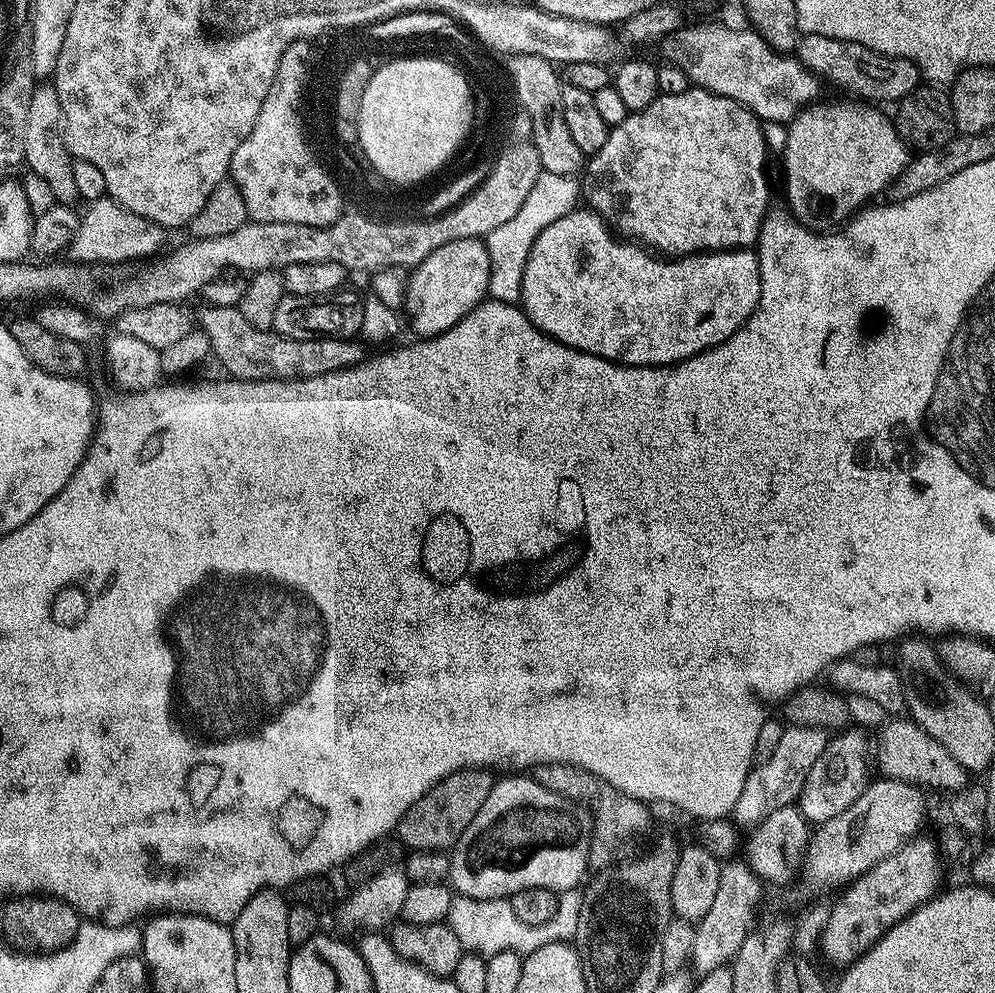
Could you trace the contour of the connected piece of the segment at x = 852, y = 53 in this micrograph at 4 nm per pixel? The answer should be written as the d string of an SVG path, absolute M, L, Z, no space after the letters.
M803 33L799 37L794 55L825 85L833 84L844 92L853 92L856 95L853 97L876 106L899 102L902 98L906 98L906 94L910 94L922 84L920 71L914 62L875 52L858 42L826 38L826 34Z

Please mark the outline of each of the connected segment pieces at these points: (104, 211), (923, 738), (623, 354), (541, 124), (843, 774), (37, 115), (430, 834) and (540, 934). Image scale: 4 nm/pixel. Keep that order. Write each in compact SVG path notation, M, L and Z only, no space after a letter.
M111 198L93 200L85 208L88 209L80 216L78 234L70 249L73 261L89 266L144 262L155 257L165 247L166 230L161 224L142 218L142 214L134 214Z
M892 718L885 723L884 727L875 733L876 736L876 760L874 756L874 768L876 768L881 777L886 780L901 780L907 784L914 784L921 789L938 788L945 794L957 792L959 788L969 783L970 773L958 761L952 757L946 750L946 746L942 746L930 734L926 734L926 730L915 720L911 718Z
M580 206L570 214L558 218L558 222L550 222L550 226L546 226L546 230L542 230L542 234L538 234L538 238L534 238L534 246L530 246L530 258L526 258L526 270L522 274L522 294L519 307L524 309L528 321L534 327L542 330L547 336L560 340L566 346L621 364L650 366L651 364L676 364L680 360L688 360L699 352L705 352L706 349L722 343L748 321L750 314L756 309L758 301L760 301L760 261L755 251L721 250L702 252L676 259L657 258L647 247L617 238L598 213Z
M514 56L507 62L507 71L516 78L515 84L518 85L515 99L520 99L520 108L533 120L530 140L536 146L541 169L550 174L576 176L585 167L586 157L582 150L578 150L578 145L566 126L566 114L562 106L564 84L557 65L541 56Z
M844 730L833 735L822 758L818 758L810 774L806 774L798 807L809 825L819 826L830 822L830 818L838 818L842 810L854 806L856 799L864 793L870 780L870 760L864 757L864 736L865 733L860 730Z
M41 83L30 98L30 114L26 117L26 138L24 139L24 164L27 171L38 174L38 178L46 178L50 182L50 191L58 204L69 206L77 203L74 186L74 157L64 144L64 115L62 102L58 102L58 94L51 83Z
M464 768L438 782L423 798L414 802L414 806L410 806L408 813L399 822L398 836L405 849L444 852L455 848L466 826L474 822L474 814L478 814L482 802L486 802L493 783L493 773L486 768Z
M579 887L567 888L559 893L556 914L545 924L527 924L514 914L511 899L479 900L469 896L457 895L452 901L446 921L448 928L454 930L458 942L465 953L482 957L490 957L503 952L519 952L527 954L547 944L572 942L577 939L582 925L580 919L586 907L586 896L580 893Z

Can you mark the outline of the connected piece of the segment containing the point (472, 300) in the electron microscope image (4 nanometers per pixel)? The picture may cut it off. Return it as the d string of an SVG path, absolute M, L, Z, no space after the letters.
M458 238L438 246L422 263L411 269L403 311L406 324L420 338L437 336L454 326L488 296L490 254L483 239Z

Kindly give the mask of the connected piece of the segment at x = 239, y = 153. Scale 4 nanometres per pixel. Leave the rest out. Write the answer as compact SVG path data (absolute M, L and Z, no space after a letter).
M295 40L282 54L278 62L278 70L274 74L274 82L270 86L270 94L262 102L262 110L258 110L258 118L254 122L254 130L246 134L246 142L234 150L234 158L230 162L228 171L230 179L235 184L238 194L242 194L242 202L246 204L249 221L255 222L258 218L264 218L264 208L292 208L294 198L304 196L308 202L314 198L314 192L318 188L322 190L328 177L321 175L320 168L312 164L312 156L304 152L304 140L300 140L300 120L296 120L296 96L300 96L300 80L304 80L304 56L307 48L303 46L303 40Z

